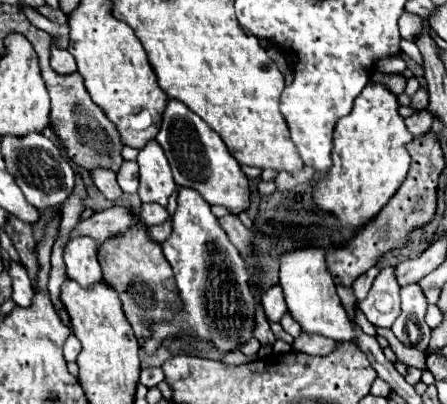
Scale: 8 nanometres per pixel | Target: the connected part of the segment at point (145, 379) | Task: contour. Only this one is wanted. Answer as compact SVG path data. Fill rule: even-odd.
M146 368L142 370L140 374L140 382L146 386L146 388L154 388L158 382L162 382L162 370L160 368Z

